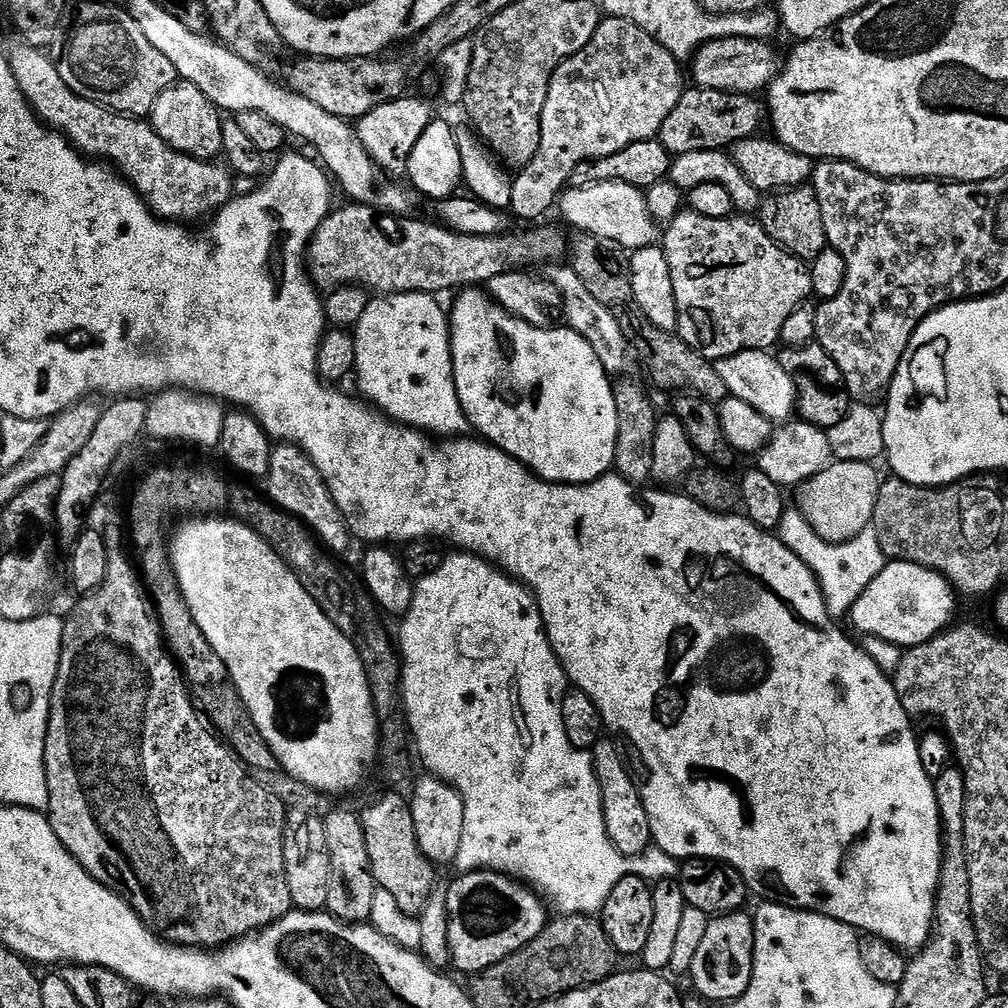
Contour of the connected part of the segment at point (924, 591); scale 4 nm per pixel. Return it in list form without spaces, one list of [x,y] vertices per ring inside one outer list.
[[[893,560],[885,563],[878,578],[874,578],[858,602],[854,602],[850,621],[860,631],[861,637],[882,638],[897,644],[901,650],[907,650],[930,642],[957,619],[956,600],[957,593],[942,573],[910,562]]]

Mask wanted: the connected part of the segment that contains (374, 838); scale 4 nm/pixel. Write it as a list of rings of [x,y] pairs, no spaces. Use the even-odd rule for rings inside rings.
[[[388,790],[386,792],[388,793],[385,796],[378,797],[365,812],[361,811],[359,813],[359,818],[366,834],[366,850],[370,854],[370,870],[374,874],[376,886],[388,891],[394,897],[394,902],[398,902],[398,910],[402,910],[411,916],[419,917],[430,898],[432,889],[437,887],[437,869],[431,860],[424,857],[422,850],[418,846],[418,834],[414,830],[411,803],[405,797],[403,800],[399,796],[399,791]]]

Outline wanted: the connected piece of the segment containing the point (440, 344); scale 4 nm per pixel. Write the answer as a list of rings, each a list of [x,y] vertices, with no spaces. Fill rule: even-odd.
[[[393,292],[369,299],[366,314],[356,324],[356,371],[359,395],[389,420],[415,428],[436,438],[460,438],[469,431],[468,416],[462,410],[454,366],[452,365],[452,329],[450,316],[431,292]]]

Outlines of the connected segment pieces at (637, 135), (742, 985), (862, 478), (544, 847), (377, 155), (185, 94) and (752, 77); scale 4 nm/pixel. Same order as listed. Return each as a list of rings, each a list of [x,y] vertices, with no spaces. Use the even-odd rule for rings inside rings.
[[[617,16],[601,19],[592,41],[578,50],[578,54],[566,58],[566,62],[554,70],[554,78],[550,78],[546,106],[542,106],[538,154],[534,154],[528,165],[515,173],[510,194],[511,215],[517,221],[543,221],[540,219],[551,208],[553,211],[557,207],[560,193],[565,191],[580,164],[618,154],[618,150],[626,150],[626,146],[634,142],[657,139],[662,130],[662,122],[666,122],[670,110],[678,106],[678,98],[686,84],[686,80],[680,77],[680,64],[681,61],[670,54],[666,46],[650,38],[650,34],[646,34],[646,30],[634,22]]]
[[[747,911],[731,912],[729,916],[718,916],[709,919],[708,929],[694,958],[694,966],[690,973],[695,990],[705,1001],[721,1000],[727,1002],[737,1000],[746,994],[746,986],[750,986],[750,978],[754,970],[754,926],[753,917]]]
[[[836,460],[824,472],[803,483],[798,492],[800,513],[823,540],[845,544],[872,527],[874,506],[882,483],[882,476],[876,473],[875,467],[877,465],[872,462]]]
[[[471,554],[449,555],[434,570],[434,574],[415,581],[410,610],[402,618],[400,644],[398,652],[402,657],[402,708],[407,715],[411,739],[414,741],[418,760],[425,764],[431,775],[445,780],[462,798],[464,807],[464,829],[462,843],[458,845],[455,867],[461,873],[488,869],[500,872],[514,881],[527,882],[541,897],[556,900],[556,912],[565,916],[591,916],[604,907],[610,890],[622,882],[624,876],[640,876],[643,880],[655,882],[670,880],[677,875],[678,864],[672,857],[659,850],[649,850],[642,856],[623,856],[610,842],[606,834],[604,807],[600,797],[600,787],[596,771],[592,765],[591,751],[576,748],[566,738],[566,726],[562,722],[562,702],[564,693],[569,691],[570,681],[564,674],[560,659],[554,654],[548,634],[544,631],[544,619],[540,616],[540,607],[536,598],[523,584],[512,579],[507,572],[497,565]]]
[[[405,94],[401,98],[386,101],[385,104],[370,110],[358,120],[355,125],[356,136],[362,146],[368,152],[377,169],[388,176],[408,175],[408,163],[414,146],[418,146],[418,138],[426,134],[426,126],[430,126],[434,119],[432,108],[424,100],[415,100],[411,94]]]
[[[177,82],[170,86],[154,102],[150,117],[152,129],[166,141],[174,150],[178,150],[187,156],[193,156],[199,160],[215,161],[222,153],[222,119],[221,109],[198,90],[198,86]]]
[[[722,38],[703,44],[690,60],[691,83],[697,88],[737,92],[743,96],[763,93],[782,67],[782,56],[772,47],[769,41],[750,38]]]

